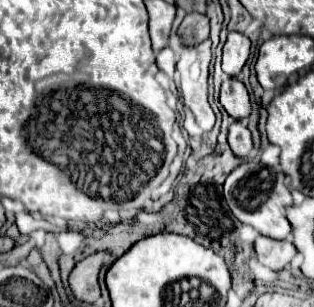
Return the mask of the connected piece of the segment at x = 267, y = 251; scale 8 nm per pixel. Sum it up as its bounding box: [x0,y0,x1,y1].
[255,235,295,271]

